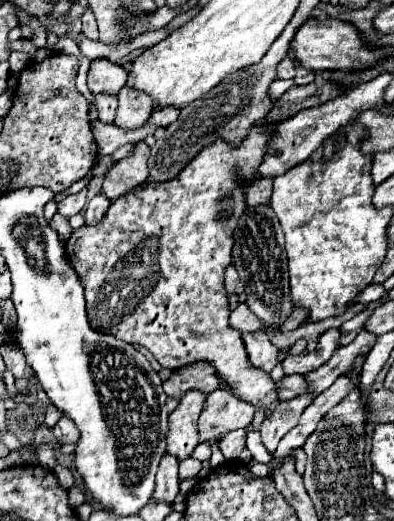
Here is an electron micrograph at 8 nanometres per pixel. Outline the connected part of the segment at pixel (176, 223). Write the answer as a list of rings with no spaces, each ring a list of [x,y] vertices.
[[[253,126],[249,136],[243,140],[241,146],[229,146],[227,142],[223,140],[217,140],[215,144],[203,148],[199,152],[199,156],[171,182],[165,182],[165,184],[159,184],[159,186],[149,186],[147,190],[141,190],[137,188],[135,190],[135,196],[137,198],[131,198],[131,192],[123,194],[121,198],[115,200],[115,204],[109,206],[107,214],[103,216],[103,220],[95,226],[81,226],[77,230],[73,230],[71,238],[65,242],[65,250],[67,250],[67,258],[71,260],[75,272],[79,274],[83,286],[85,286],[85,300],[87,300],[87,318],[89,318],[89,324],[93,330],[99,330],[103,334],[111,334],[123,342],[129,342],[129,344],[141,344],[145,346],[153,356],[155,360],[163,366],[163,368],[171,368],[171,370],[177,370],[181,366],[187,366],[187,364],[195,364],[195,362],[209,362],[215,366],[217,374],[229,382],[229,386],[233,388],[235,396],[253,404],[253,406],[263,406],[267,410],[267,414],[273,412],[273,408],[279,404],[277,400],[277,392],[275,392],[275,384],[271,380],[269,374],[263,374],[263,370],[251,366],[249,358],[247,358],[247,352],[243,348],[243,338],[241,338],[241,332],[231,328],[229,326],[229,302],[227,302],[227,292],[223,288],[223,272],[225,268],[231,264],[231,248],[233,248],[233,230],[237,226],[237,220],[239,216],[245,212],[245,194],[243,194],[243,182],[247,180],[253,180],[253,178],[259,178],[257,176],[257,168],[259,168],[259,162],[263,160],[263,154],[265,154],[265,148],[267,148],[267,142],[269,138],[273,136],[273,128],[269,126]]]

